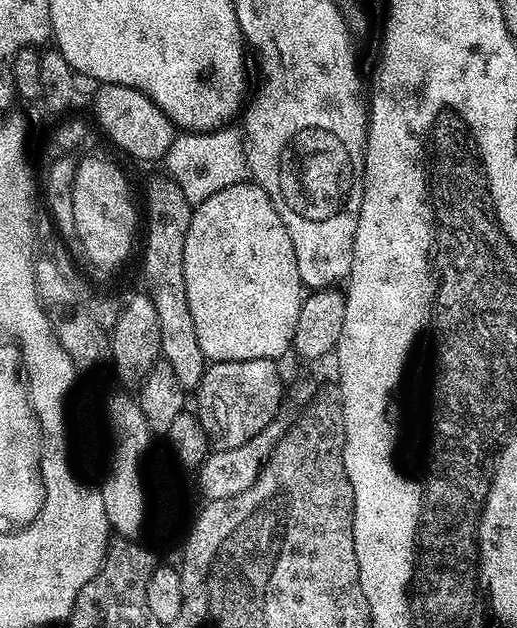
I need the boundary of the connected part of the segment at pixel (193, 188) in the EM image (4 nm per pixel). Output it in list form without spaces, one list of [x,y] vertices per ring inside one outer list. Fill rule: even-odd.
[[[231,129],[208,133],[181,132],[174,137],[165,157],[166,169],[190,203],[201,203],[227,186],[248,181],[251,173],[247,144],[240,131]]]

